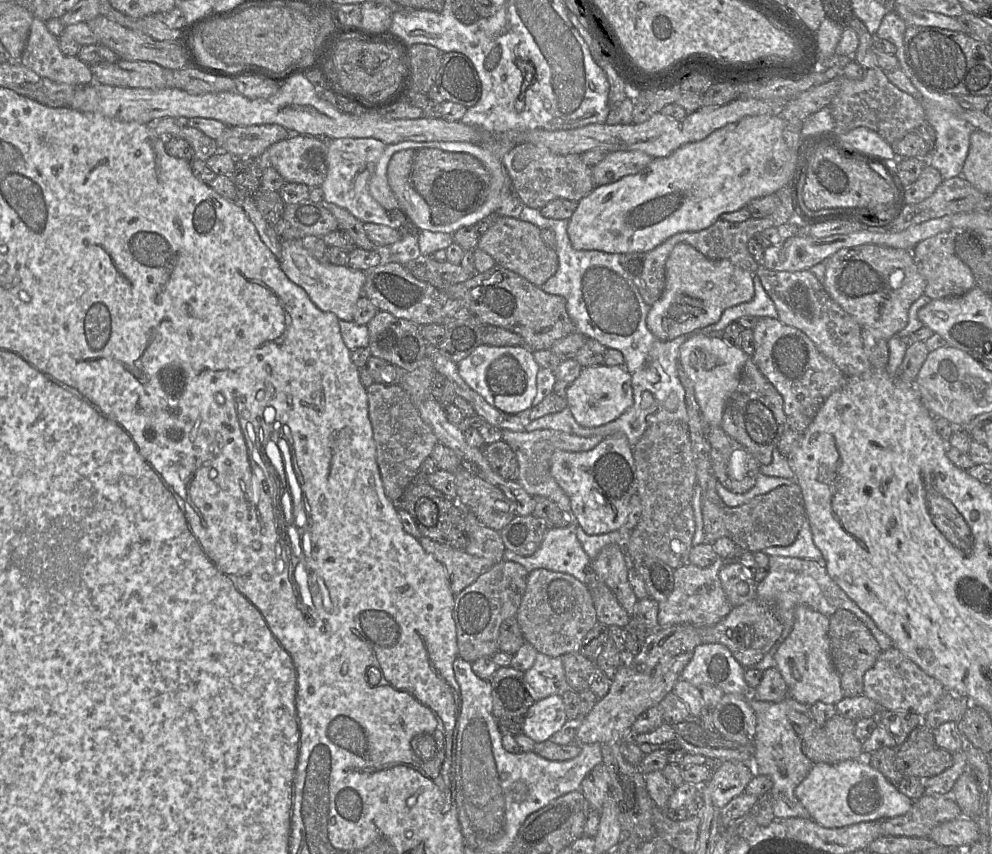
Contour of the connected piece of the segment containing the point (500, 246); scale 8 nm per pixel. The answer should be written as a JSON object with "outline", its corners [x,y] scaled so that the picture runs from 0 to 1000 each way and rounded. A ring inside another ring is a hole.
{"outline":[[[505,253],[489,273],[484,274],[481,290],[493,297],[500,309],[513,315],[544,336],[563,316],[563,300],[545,279],[544,267],[522,255]]]}

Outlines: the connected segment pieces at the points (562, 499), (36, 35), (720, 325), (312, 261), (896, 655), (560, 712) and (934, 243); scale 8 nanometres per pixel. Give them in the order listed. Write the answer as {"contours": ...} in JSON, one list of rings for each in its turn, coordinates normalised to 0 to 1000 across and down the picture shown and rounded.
{"contours":[[[[506,502],[506,515],[518,528],[522,541],[521,564],[535,581],[548,581],[558,587],[573,605],[573,611],[581,612],[576,597],[575,584],[563,568],[554,553],[555,535],[560,528],[587,529],[598,526],[609,512],[587,512],[556,502],[542,502],[538,505],[515,505]]],[[[34,21],[31,28],[19,73],[41,90],[56,97],[89,100],[95,95],[92,80],[78,66],[65,64],[60,57],[59,44],[38,21]]],[[[761,321],[759,322],[759,331],[761,343],[758,351],[733,361],[722,378],[701,388],[700,390],[716,392],[718,388],[728,388],[736,378],[743,377],[745,372],[752,369],[762,370],[764,372],[784,372],[780,354],[770,338],[766,326]]],[[[284,281],[281,306],[289,324],[304,336],[324,364],[335,365],[342,375],[356,376],[359,355],[366,345],[369,319],[351,310],[325,309],[304,287],[303,281]]],[[[903,758],[889,762],[880,781],[871,789],[870,813],[895,833],[917,833],[931,840],[953,811],[954,808],[948,797],[933,789]]],[[[555,814],[540,821],[528,838],[527,858],[540,870],[554,865],[572,844],[567,816]]],[[[949,272],[926,283],[919,293],[925,317],[933,328],[931,345],[940,351],[970,347],[984,336],[979,315],[963,297],[963,280],[964,273]]]]}

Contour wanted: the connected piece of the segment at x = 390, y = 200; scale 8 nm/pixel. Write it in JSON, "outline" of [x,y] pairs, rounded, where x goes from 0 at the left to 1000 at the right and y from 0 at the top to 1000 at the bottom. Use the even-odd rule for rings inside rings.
{"outline":[[[407,165],[400,169],[392,169],[389,170],[386,180],[381,187],[372,211],[372,225],[391,248],[402,244],[402,238],[391,214],[390,197],[394,184],[405,176],[420,176],[424,173],[431,173],[431,166]]]}

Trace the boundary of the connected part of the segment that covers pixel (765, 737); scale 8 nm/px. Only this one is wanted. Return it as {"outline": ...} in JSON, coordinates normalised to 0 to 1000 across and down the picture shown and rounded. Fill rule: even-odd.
{"outline":[[[760,807],[755,808],[751,817],[762,837],[759,897],[763,906],[775,909],[779,916],[777,929],[781,958],[803,957],[817,959],[817,952],[803,936],[800,926],[813,911],[820,898],[820,893],[809,882],[808,867],[793,840],[795,831],[816,836],[817,827],[808,824],[798,816],[793,816],[785,823],[766,821],[760,817]]]}

